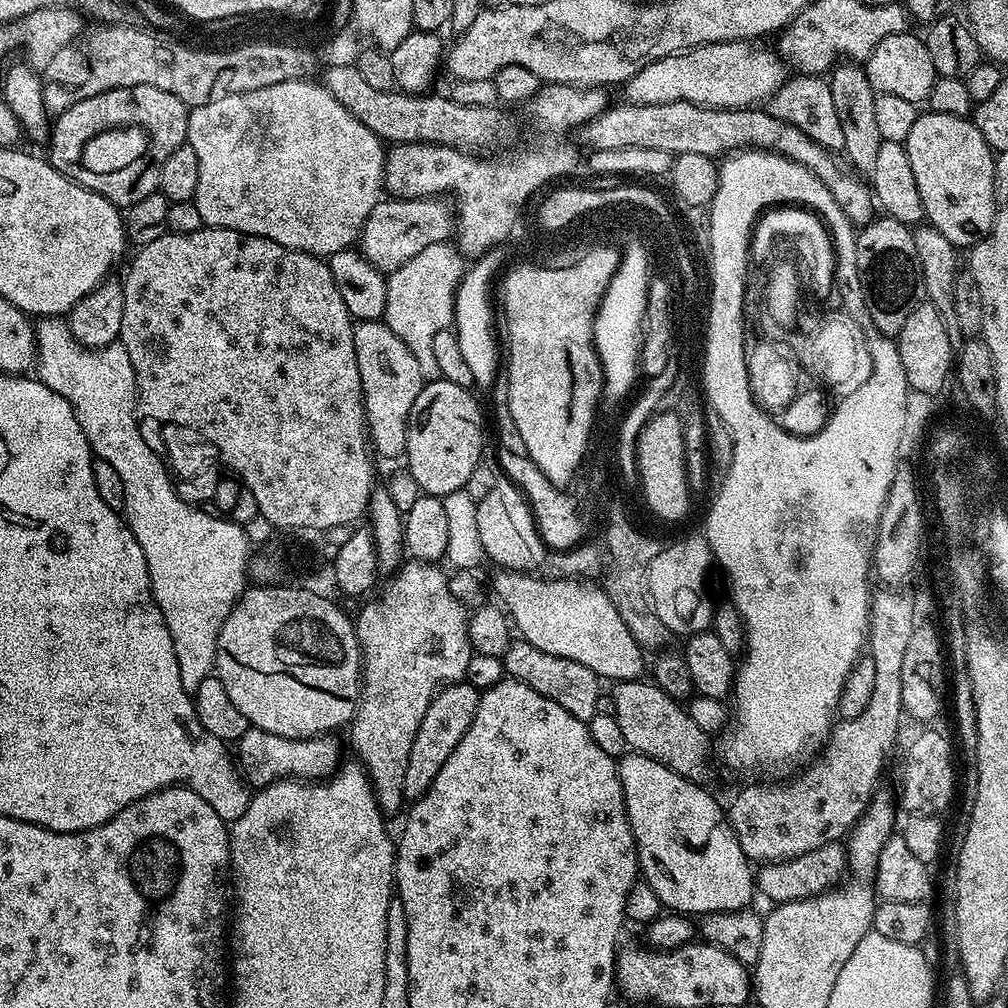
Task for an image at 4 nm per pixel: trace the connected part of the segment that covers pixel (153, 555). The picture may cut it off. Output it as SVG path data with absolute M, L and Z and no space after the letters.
M60 318L41 319L35 325L35 329L35 375L46 387L66 398L66 402L70 402L78 418L78 426L88 440L88 447L99 459L110 462L110 466L114 466L114 470L118 470L119 476L122 477L124 487L122 516L126 521L126 527L134 534L138 546L142 546L148 577L152 579L152 597L156 599L162 618L170 630L182 686L189 694L194 694L206 677L213 675L222 622L226 622L230 610L246 591L244 579L247 581L250 576L250 551L248 552L250 543L245 529L240 524L219 520L218 517L195 508L195 503L184 500L177 492L177 485L161 453L159 451L156 453L144 441L144 436L136 425L136 416L138 417L136 379L134 366L130 366L130 354L126 354L126 346L117 342L95 350L83 348L72 336L67 323Z

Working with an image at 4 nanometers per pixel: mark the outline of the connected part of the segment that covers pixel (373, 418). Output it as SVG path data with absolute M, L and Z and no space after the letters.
M361 320L353 323L354 334L354 358L358 362L358 378L364 395L364 419L366 421L366 432L370 437L371 447L377 457L385 456L388 460L396 460L406 453L406 438L408 437L408 419L410 410L414 406L414 398L418 398L420 389L426 381L422 370L418 366L418 358L410 354L406 342L390 330L390 326L380 320Z

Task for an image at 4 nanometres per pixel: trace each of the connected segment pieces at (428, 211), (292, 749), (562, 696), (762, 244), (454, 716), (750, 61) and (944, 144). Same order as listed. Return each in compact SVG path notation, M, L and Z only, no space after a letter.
M381 198L376 201L370 218L366 218L364 230L358 241L359 251L377 268L378 271L391 274L414 254L426 250L426 246L445 243L454 232L454 208L444 198L421 198L419 200L401 200L399 198Z
M250 726L238 741L238 767L245 781L256 790L285 778L327 778L337 771L341 763L340 744L336 738L335 735L325 734L291 740Z
M523 638L517 639L504 651L504 671L511 679L520 680L526 686L538 690L550 702L558 702L562 710L574 714L574 718L588 722L596 716L596 703L602 695L601 681L587 668L570 658L546 654L530 646Z
M783 205L767 209L757 217L749 240L749 257L756 265L769 260L778 241L790 241L796 252L795 270L802 279L805 289L816 292L818 299L824 300L835 285L836 249L832 244L831 232L819 215L809 209Z
M467 682L446 684L437 692L426 710L426 718L422 718L422 726L418 726L418 734L414 738L414 746L410 746L410 762L406 766L406 782L404 794L409 801L415 802L430 790L434 778L438 778L438 770L442 770L446 758L454 754L454 746L462 742L462 734L470 730L470 722L474 722L474 710L478 710L481 689Z
M751 40L703 44L697 48L676 52L673 56L658 58L650 62L634 78L623 85L623 99L629 104L661 104L685 100L703 108L751 108L763 105L784 85L786 65L775 51L763 48L763 43Z
M928 110L917 115L914 127L904 140L903 146L910 158L910 167L914 169L914 178L918 182L918 194L922 194L922 206L927 223L937 228L957 249L971 249L979 240L987 236L996 217L996 187L994 186L994 150L982 138L971 119L950 114L938 114Z

